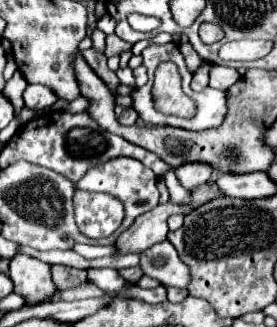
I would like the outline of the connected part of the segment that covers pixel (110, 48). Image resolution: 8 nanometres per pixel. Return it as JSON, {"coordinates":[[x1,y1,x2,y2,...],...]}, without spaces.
{"coordinates":[[109,35,109,37,107,37,105,55,107,55,107,57,111,57,111,55,119,55,121,51,125,51,125,49,129,49,129,47,131,47,131,45,129,45,127,41,123,41,123,39,119,39,119,37]]}

